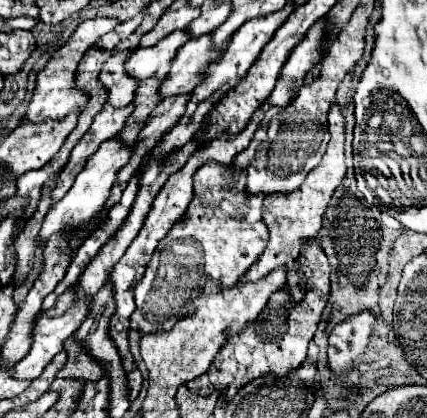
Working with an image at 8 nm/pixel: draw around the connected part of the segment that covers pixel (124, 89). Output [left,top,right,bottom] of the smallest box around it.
[100,48,138,108]

